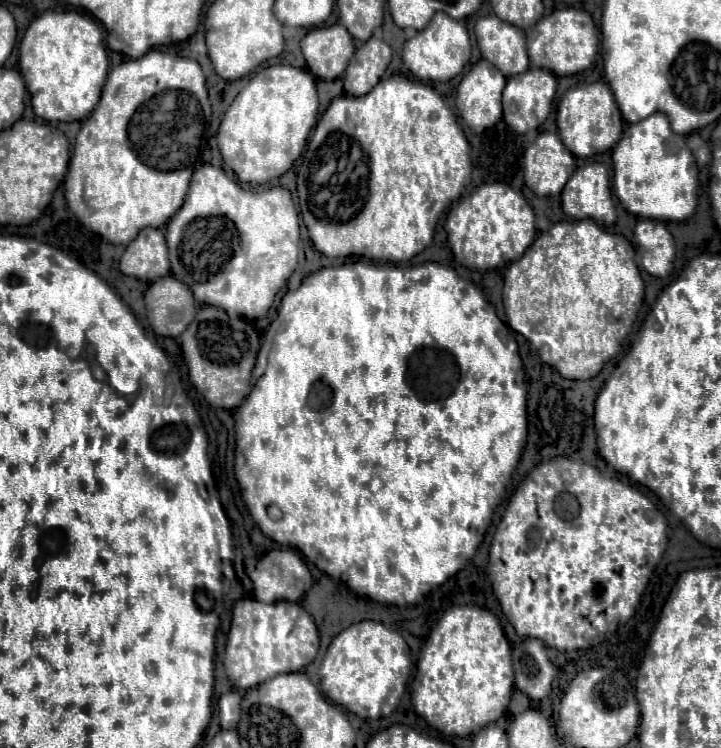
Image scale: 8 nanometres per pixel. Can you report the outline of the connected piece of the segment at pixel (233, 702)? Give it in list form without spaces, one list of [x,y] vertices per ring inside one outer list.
[[[235,690],[219,698],[219,722],[223,730],[235,730],[239,722],[239,708],[241,708],[241,696]]]

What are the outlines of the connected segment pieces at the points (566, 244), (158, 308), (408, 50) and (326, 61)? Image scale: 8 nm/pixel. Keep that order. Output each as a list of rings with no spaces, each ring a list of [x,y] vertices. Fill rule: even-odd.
[[[563,220],[539,234],[531,248],[509,264],[505,272],[503,306],[509,326],[531,342],[545,364],[557,368],[563,378],[589,380],[619,352],[643,304],[643,292],[635,250],[625,236],[607,234],[593,220]]]
[[[165,276],[155,280],[145,292],[147,318],[155,334],[177,338],[195,318],[197,302],[187,284]]]
[[[437,12],[431,20],[431,24],[417,32],[417,36],[409,38],[403,46],[403,62],[409,68],[409,72],[423,80],[423,82],[447,82],[455,78],[465,64],[471,58],[471,42],[469,42],[469,32],[467,28],[447,16],[445,12]]]
[[[333,24],[311,30],[301,40],[301,50],[309,70],[317,78],[335,80],[345,72],[355,52],[355,42],[343,24]]]

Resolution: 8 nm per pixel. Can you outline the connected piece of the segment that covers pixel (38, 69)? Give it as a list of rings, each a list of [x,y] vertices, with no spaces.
[[[45,12],[31,22],[21,40],[19,68],[39,118],[47,122],[83,120],[99,102],[109,70],[101,28],[91,16],[79,12]]]

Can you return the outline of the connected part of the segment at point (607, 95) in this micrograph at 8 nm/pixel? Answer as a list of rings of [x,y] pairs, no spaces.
[[[593,82],[565,92],[557,106],[557,126],[563,144],[579,158],[589,158],[613,148],[623,132],[623,118],[607,82]]]

